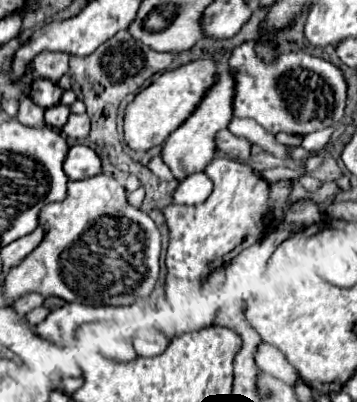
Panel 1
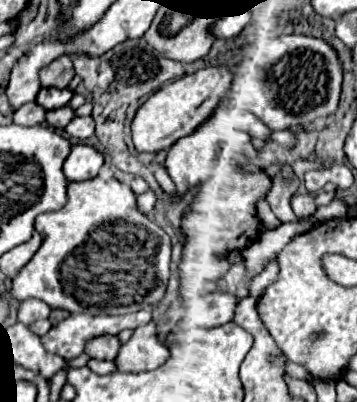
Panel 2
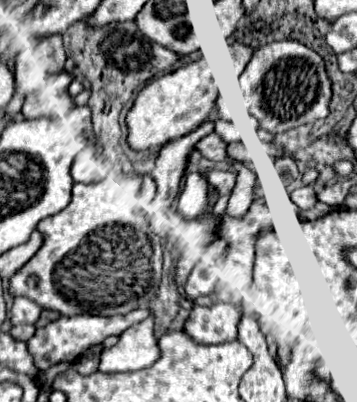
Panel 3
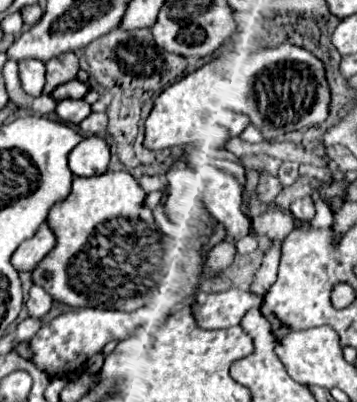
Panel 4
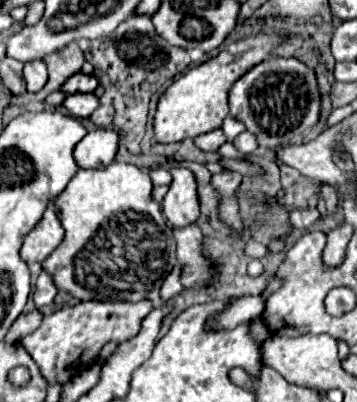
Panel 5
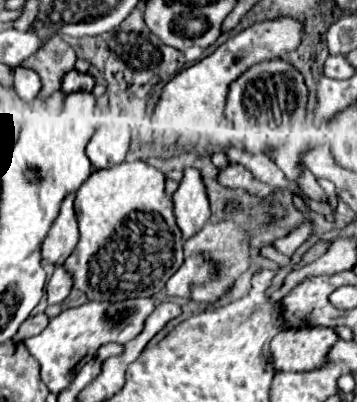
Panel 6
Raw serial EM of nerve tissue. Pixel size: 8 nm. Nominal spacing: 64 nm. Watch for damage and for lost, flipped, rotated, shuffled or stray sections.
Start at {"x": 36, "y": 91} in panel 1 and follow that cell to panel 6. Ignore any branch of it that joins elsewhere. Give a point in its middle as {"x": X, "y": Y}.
{"x": 74, "y": 81}

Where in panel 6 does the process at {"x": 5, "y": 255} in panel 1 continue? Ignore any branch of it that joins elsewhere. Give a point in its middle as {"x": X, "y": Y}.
{"x": 63, "y": 238}

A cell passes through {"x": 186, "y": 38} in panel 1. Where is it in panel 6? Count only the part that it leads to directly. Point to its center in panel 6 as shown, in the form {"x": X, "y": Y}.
{"x": 189, "y": 14}

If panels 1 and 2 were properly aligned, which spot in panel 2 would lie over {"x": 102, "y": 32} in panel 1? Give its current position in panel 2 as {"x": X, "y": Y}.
{"x": 114, "y": 39}

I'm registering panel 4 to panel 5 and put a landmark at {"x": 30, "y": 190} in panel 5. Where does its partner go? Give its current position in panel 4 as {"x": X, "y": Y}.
{"x": 28, "y": 196}

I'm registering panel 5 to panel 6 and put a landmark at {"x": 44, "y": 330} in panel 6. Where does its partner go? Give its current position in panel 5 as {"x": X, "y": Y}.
{"x": 39, "y": 328}

